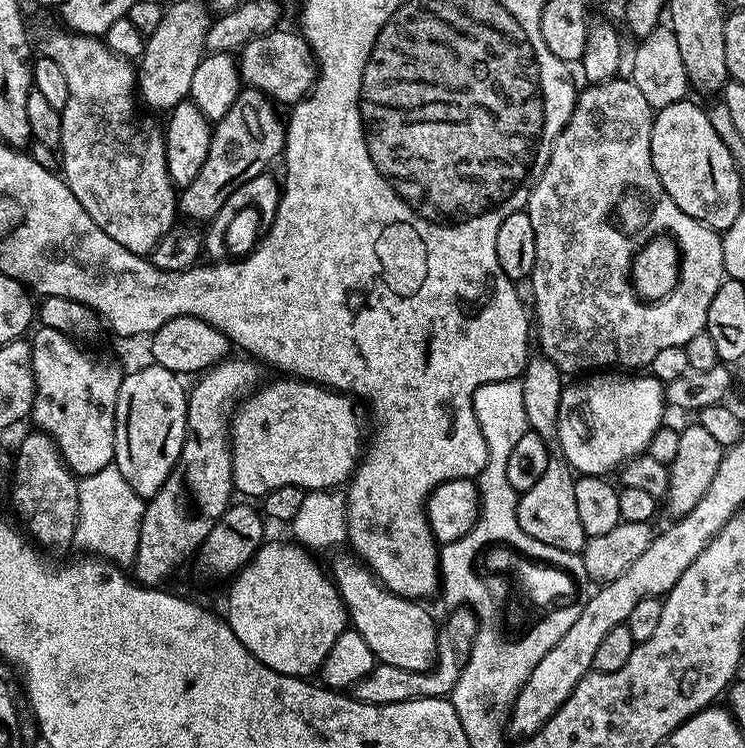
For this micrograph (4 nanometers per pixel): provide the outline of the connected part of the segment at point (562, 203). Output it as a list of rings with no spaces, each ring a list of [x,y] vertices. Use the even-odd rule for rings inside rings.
[[[613,78],[611,80],[604,81],[603,84],[593,84],[591,86],[585,87],[585,92],[583,89],[583,91],[581,91],[579,95],[577,95],[576,109],[574,109],[574,111],[572,112],[570,122],[568,123],[568,125],[565,126],[564,129],[562,129],[559,138],[556,139],[556,142],[552,147],[552,153],[550,154],[550,162],[548,163],[546,170],[542,174],[542,178],[533,183],[532,193],[530,193],[530,195],[528,196],[528,206],[526,211],[528,217],[530,218],[530,226],[534,226],[534,246],[536,247],[536,266],[532,271],[530,277],[530,285],[532,284],[532,296],[534,299],[536,299],[536,312],[534,308],[534,332],[535,335],[536,332],[538,335],[540,335],[539,351],[543,353],[543,355],[547,356],[550,362],[554,362],[554,366],[562,374],[568,374],[568,372],[588,372],[584,374],[592,374],[595,373],[597,370],[616,370],[612,368],[628,368],[624,370],[644,370],[652,365],[655,356],[658,355],[660,351],[670,350],[670,346],[687,348],[689,342],[691,342],[692,340],[697,340],[698,337],[705,335],[706,329],[708,327],[708,315],[710,314],[710,306],[715,302],[718,290],[720,289],[720,287],[723,286],[726,279],[724,274],[724,262],[722,260],[722,246],[724,245],[724,242],[721,233],[717,232],[714,228],[708,227],[708,225],[705,224],[703,220],[695,220],[694,218],[690,218],[690,214],[686,214],[682,210],[678,210],[678,206],[674,206],[674,202],[670,198],[670,194],[666,194],[666,190],[662,186],[662,182],[660,181],[660,179],[658,178],[658,174],[654,170],[654,162],[650,158],[650,136],[652,134],[652,118],[654,115],[654,109],[647,104],[646,99],[642,96],[641,91],[638,90],[638,86],[632,83],[631,79],[620,79],[621,78]],[[661,234],[667,234],[669,237],[671,237],[676,247],[680,250],[680,277],[678,278],[676,289],[668,296],[662,297],[661,300],[645,302],[643,299],[641,299],[641,297],[637,296],[633,281],[630,279],[634,272],[634,257],[637,255],[637,253],[639,253],[640,249],[648,243],[649,240],[655,240]]]

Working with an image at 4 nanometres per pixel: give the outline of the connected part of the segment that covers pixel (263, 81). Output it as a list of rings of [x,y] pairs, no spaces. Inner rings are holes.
[[[273,30],[248,40],[238,52],[240,78],[247,87],[257,88],[277,105],[295,106],[312,91],[318,69],[312,48],[297,31]]]

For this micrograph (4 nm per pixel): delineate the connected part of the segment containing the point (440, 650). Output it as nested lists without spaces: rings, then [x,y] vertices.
[[[460,606],[460,609],[445,624],[439,625],[436,638],[436,659],[428,671],[402,670],[402,666],[377,663],[376,668],[370,670],[370,674],[366,674],[366,678],[362,678],[362,682],[356,684],[355,699],[361,700],[363,704],[393,704],[394,702],[410,702],[435,696],[451,697],[454,686],[472,652],[477,627],[476,613],[467,606]]]

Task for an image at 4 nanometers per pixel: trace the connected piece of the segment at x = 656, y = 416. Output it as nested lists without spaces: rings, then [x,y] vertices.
[[[596,374],[585,384],[569,383],[564,389],[558,410],[555,439],[565,452],[565,458],[571,469],[580,476],[607,477],[623,460],[635,461],[645,455],[651,446],[651,440],[659,431],[664,420],[665,385],[651,374],[628,374],[625,380],[615,380],[612,374]]]

